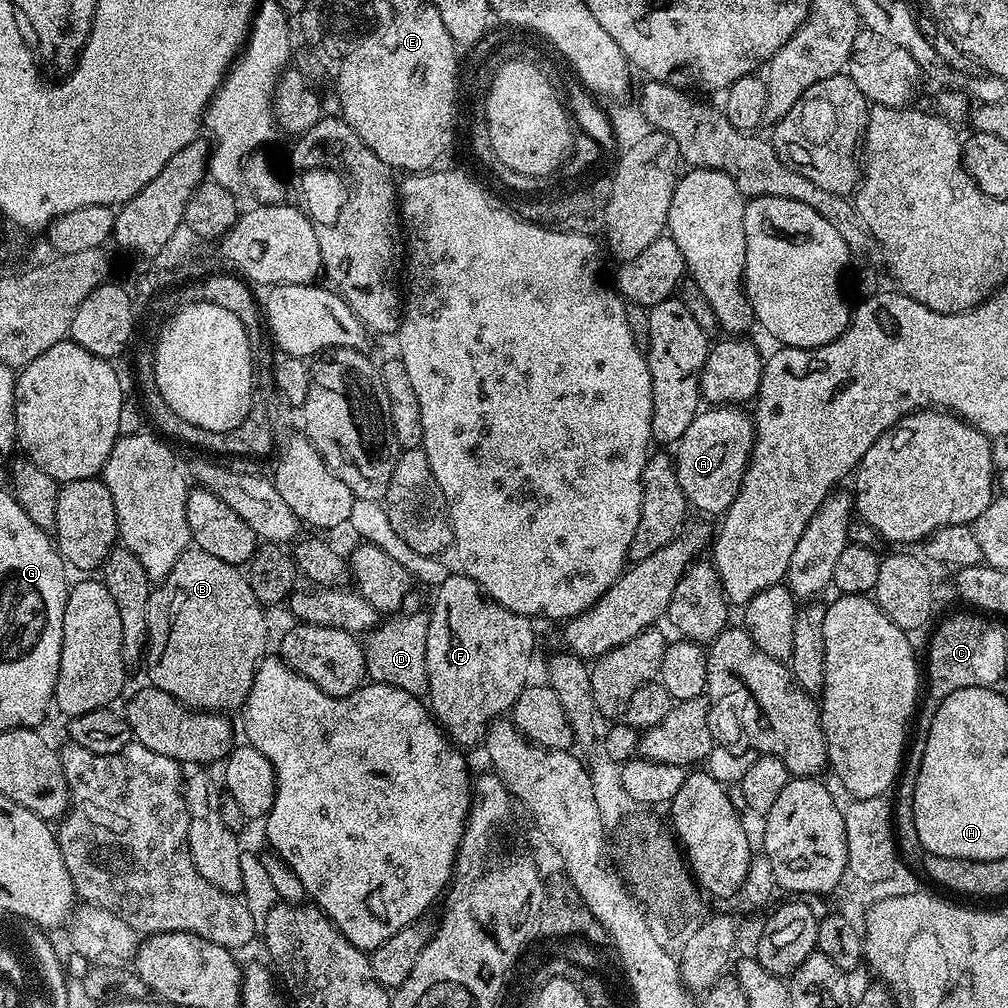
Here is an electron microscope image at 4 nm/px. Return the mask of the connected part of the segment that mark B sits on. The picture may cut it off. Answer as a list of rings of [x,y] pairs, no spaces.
[[[195,546],[189,547],[187,552],[180,555],[170,580],[171,583],[176,583],[176,593],[172,596],[168,641],[152,672],[155,686],[197,709],[216,710],[221,707],[219,704],[243,705],[254,680],[256,665],[265,655],[264,647],[268,644],[265,605],[258,602],[247,575],[237,565],[222,562],[222,558],[214,558],[214,554],[206,554]]]

